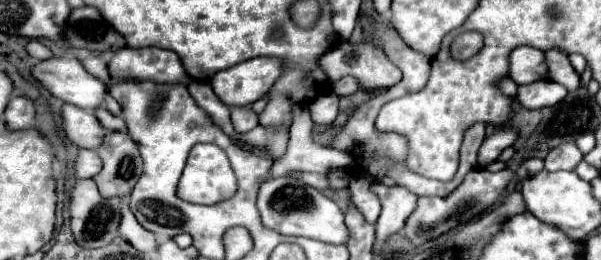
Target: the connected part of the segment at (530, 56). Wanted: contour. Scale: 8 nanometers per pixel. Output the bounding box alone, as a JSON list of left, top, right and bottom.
[508,45,546,85]

